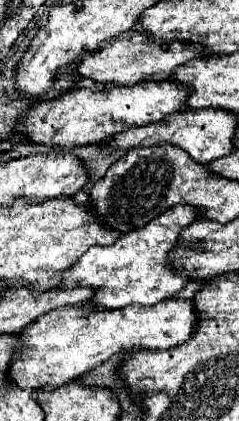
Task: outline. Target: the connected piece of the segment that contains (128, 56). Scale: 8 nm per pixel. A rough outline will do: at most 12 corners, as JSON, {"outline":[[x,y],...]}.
{"outline":[[114,40],[82,58],[80,80],[134,86],[168,80],[200,58],[198,44],[170,48]]}

